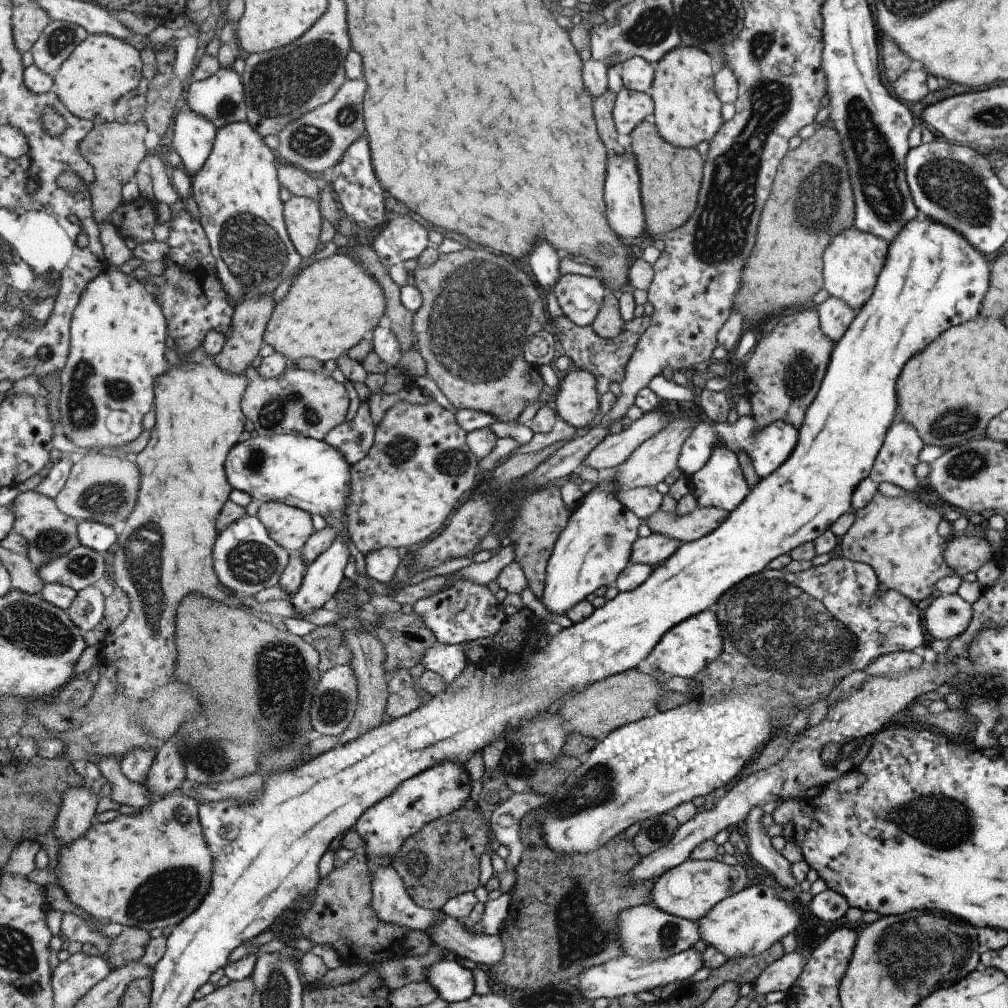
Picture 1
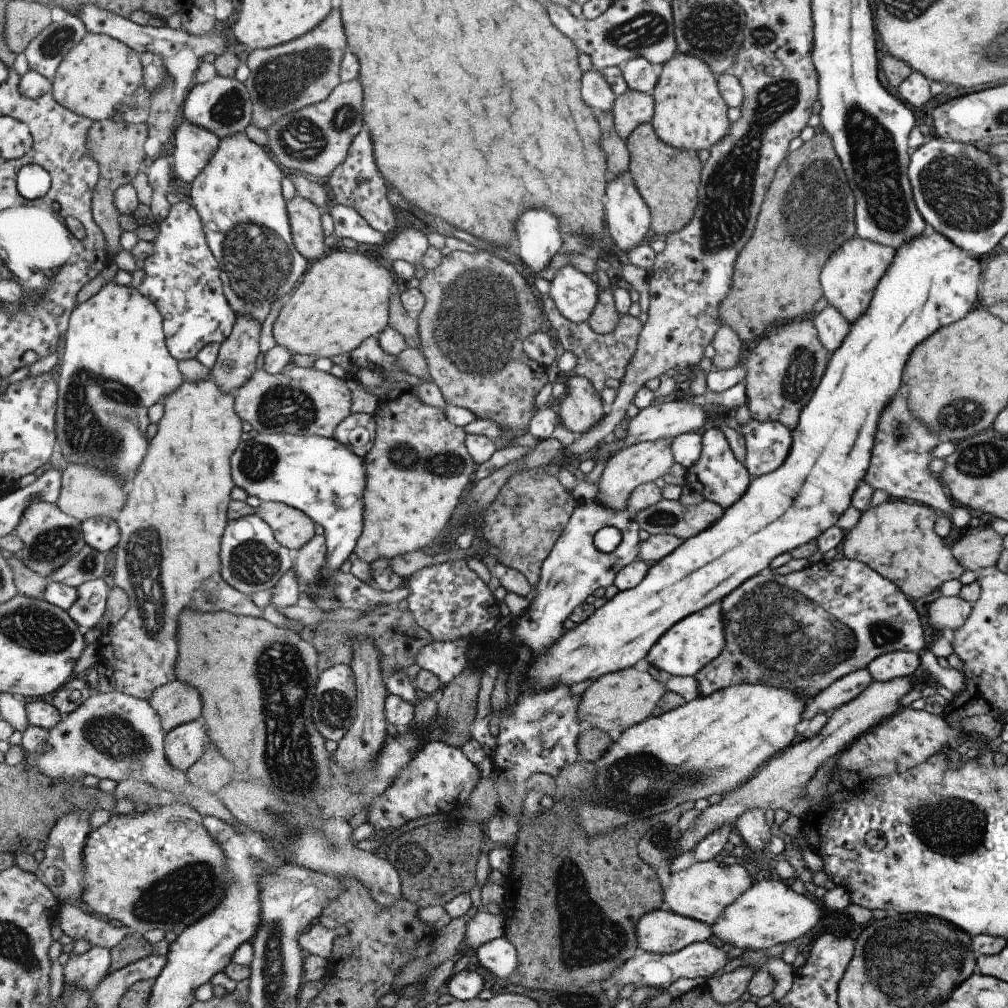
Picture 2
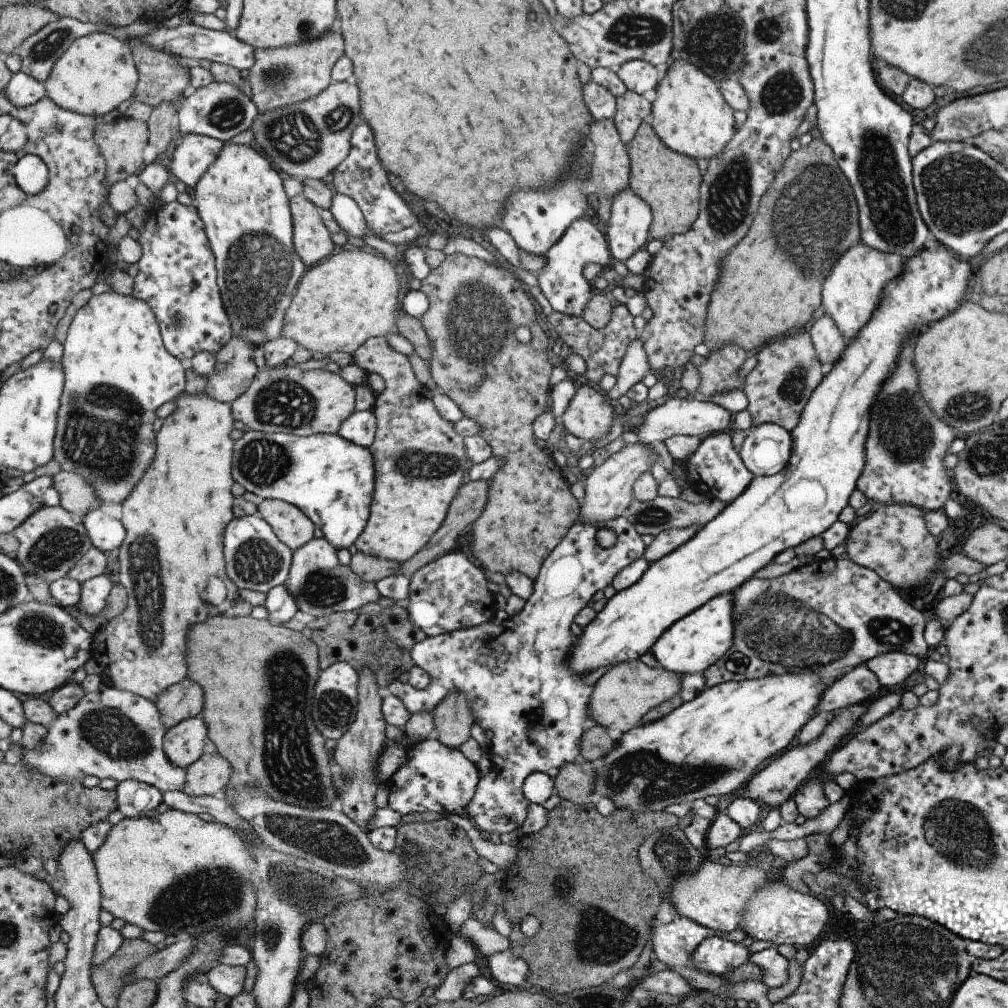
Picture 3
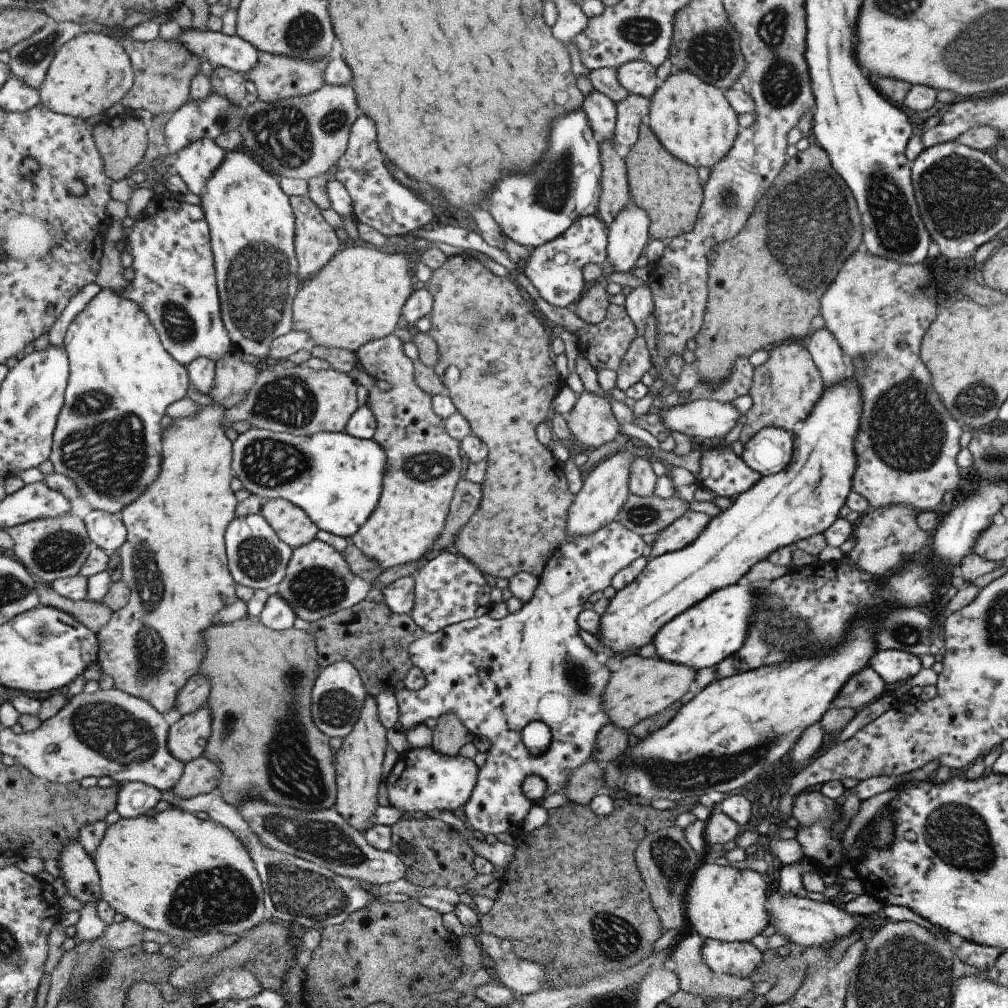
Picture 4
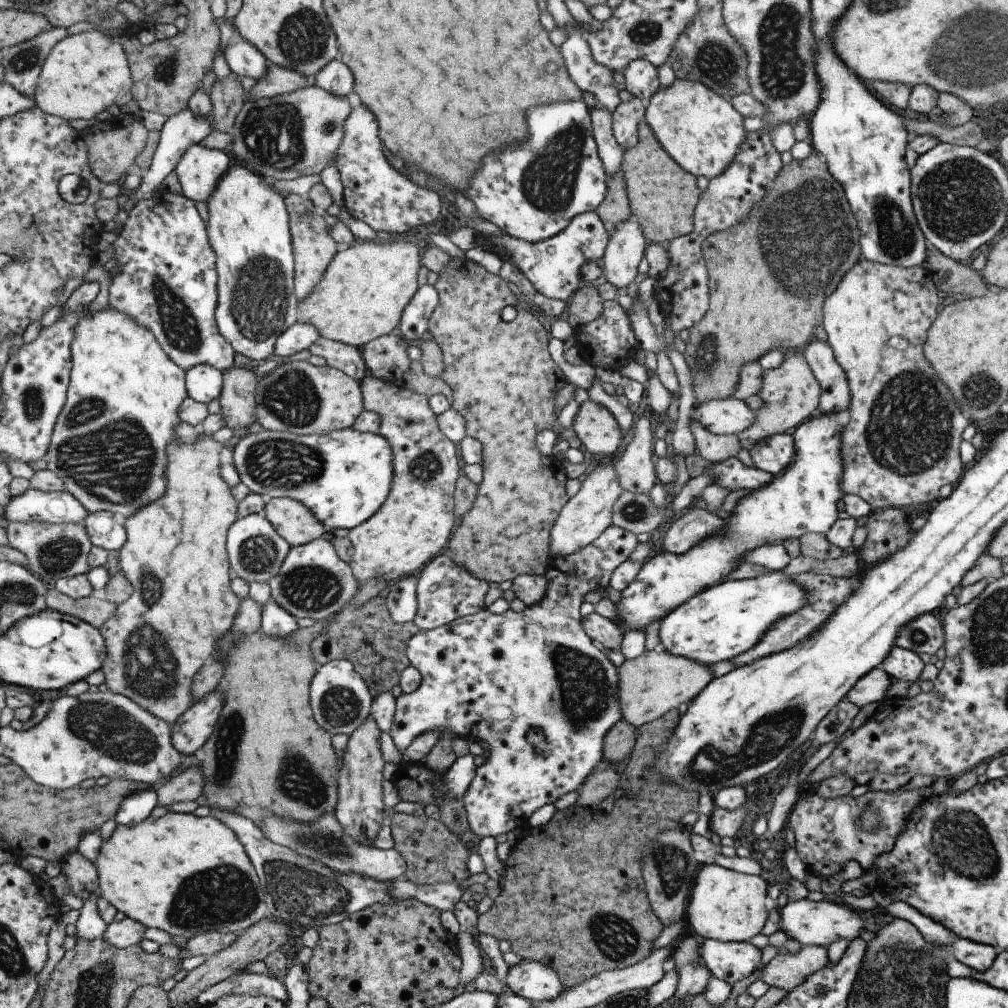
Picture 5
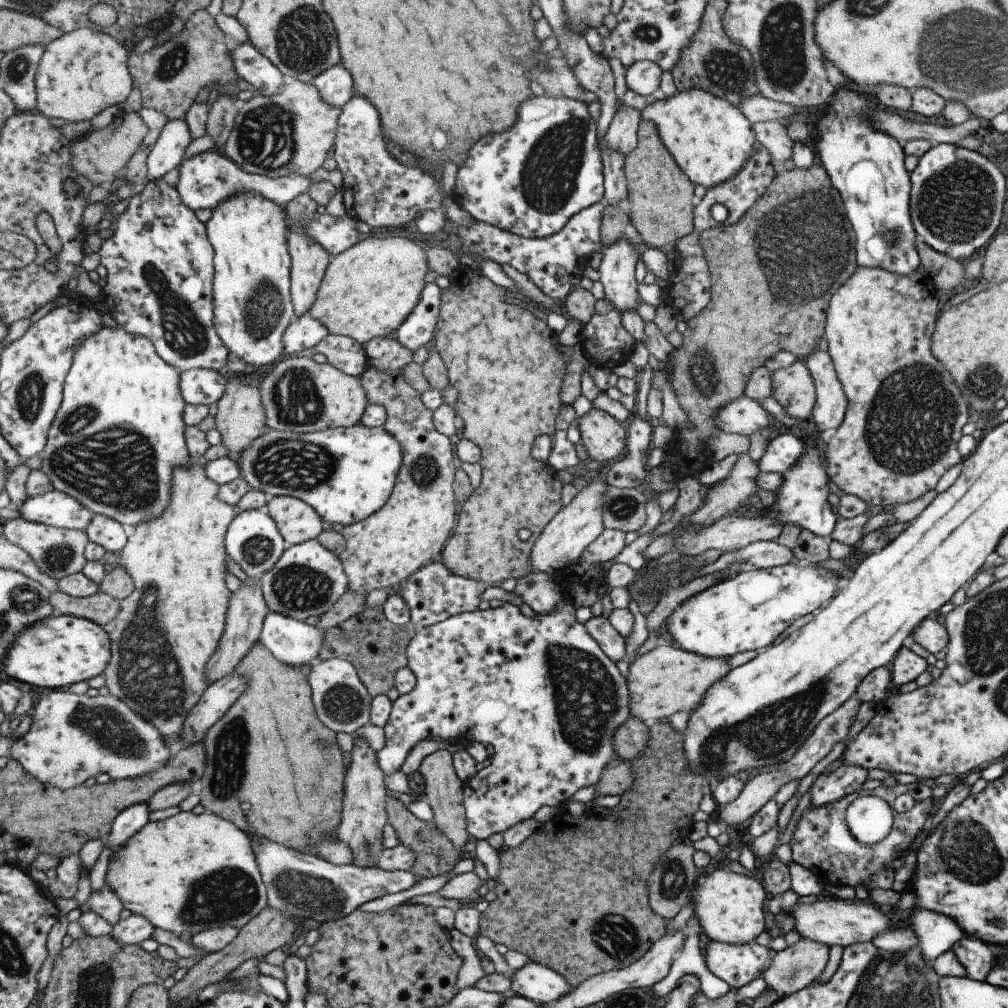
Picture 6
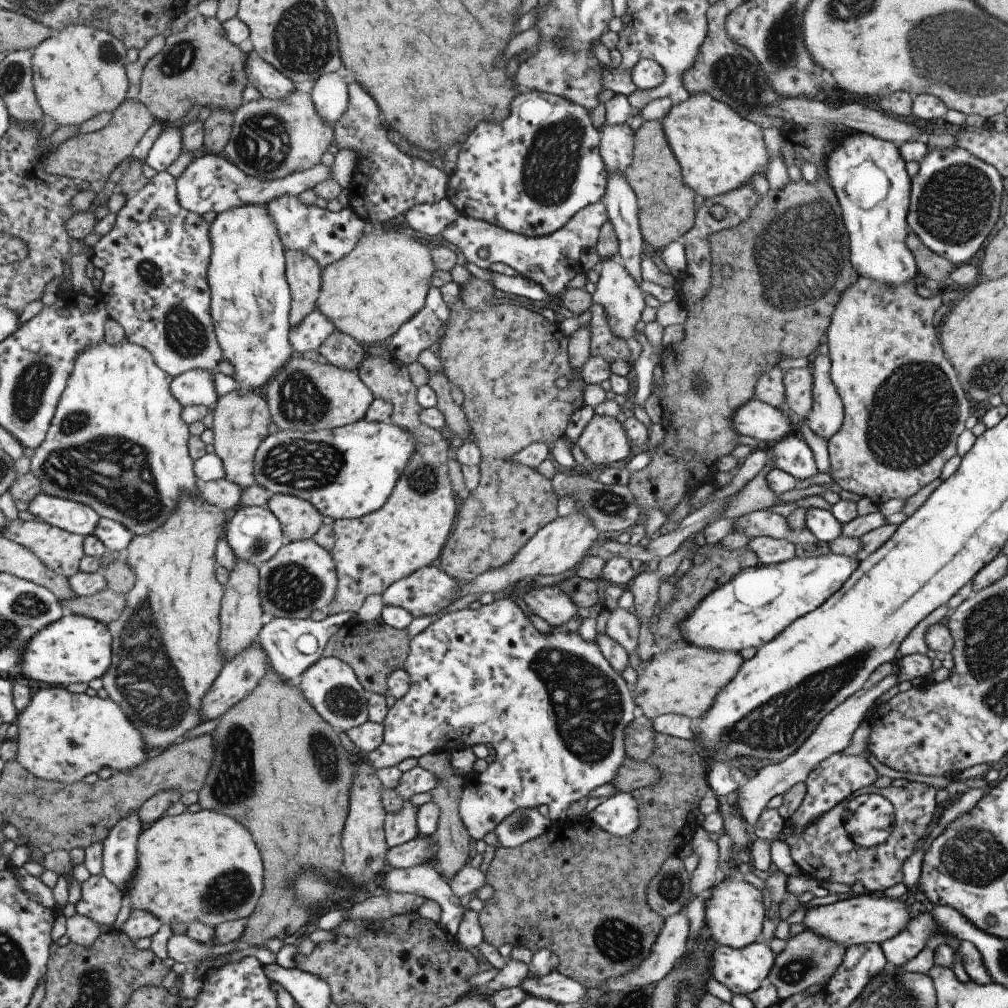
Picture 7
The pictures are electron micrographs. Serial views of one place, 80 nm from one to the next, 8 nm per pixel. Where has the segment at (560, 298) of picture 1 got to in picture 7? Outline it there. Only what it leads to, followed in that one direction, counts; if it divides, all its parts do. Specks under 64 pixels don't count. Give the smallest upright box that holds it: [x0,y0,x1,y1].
[443,201,607,298]

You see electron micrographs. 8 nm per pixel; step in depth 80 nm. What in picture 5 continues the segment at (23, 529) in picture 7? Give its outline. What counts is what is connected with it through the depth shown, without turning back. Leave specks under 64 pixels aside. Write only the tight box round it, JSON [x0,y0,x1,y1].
[6,522,93,584]

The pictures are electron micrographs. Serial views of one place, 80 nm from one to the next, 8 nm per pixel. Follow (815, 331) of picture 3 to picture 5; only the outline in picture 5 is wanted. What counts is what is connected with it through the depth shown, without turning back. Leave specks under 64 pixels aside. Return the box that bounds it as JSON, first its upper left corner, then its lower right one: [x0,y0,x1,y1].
[801,338,849,414]

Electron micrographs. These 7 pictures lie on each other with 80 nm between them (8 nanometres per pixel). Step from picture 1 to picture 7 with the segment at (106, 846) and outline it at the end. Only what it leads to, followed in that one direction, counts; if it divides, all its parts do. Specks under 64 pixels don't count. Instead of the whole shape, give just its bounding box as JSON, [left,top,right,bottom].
[125,809,265,927]

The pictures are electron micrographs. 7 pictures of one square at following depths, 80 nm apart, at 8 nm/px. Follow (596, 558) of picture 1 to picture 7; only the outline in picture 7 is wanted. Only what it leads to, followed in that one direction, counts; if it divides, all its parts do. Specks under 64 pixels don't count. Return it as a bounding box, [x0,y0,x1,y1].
[367,596,637,841]

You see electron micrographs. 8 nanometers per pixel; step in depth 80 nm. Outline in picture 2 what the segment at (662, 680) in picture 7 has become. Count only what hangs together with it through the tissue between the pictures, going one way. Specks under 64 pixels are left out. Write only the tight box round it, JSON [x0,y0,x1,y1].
[576,665,665,735]

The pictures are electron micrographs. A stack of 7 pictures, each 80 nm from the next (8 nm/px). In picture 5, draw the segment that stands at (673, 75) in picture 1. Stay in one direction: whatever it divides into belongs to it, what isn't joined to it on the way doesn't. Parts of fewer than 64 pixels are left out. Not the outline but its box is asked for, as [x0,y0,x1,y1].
[643,79,747,180]

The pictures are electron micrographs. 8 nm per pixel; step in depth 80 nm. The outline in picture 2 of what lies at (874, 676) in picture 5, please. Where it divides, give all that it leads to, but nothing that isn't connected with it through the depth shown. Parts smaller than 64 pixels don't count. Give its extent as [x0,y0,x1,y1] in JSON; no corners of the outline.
[802,668,872,720]

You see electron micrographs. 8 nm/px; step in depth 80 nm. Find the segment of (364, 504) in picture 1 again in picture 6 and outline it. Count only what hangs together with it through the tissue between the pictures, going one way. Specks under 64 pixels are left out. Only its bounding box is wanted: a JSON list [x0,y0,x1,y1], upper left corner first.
[314,333,459,594]

